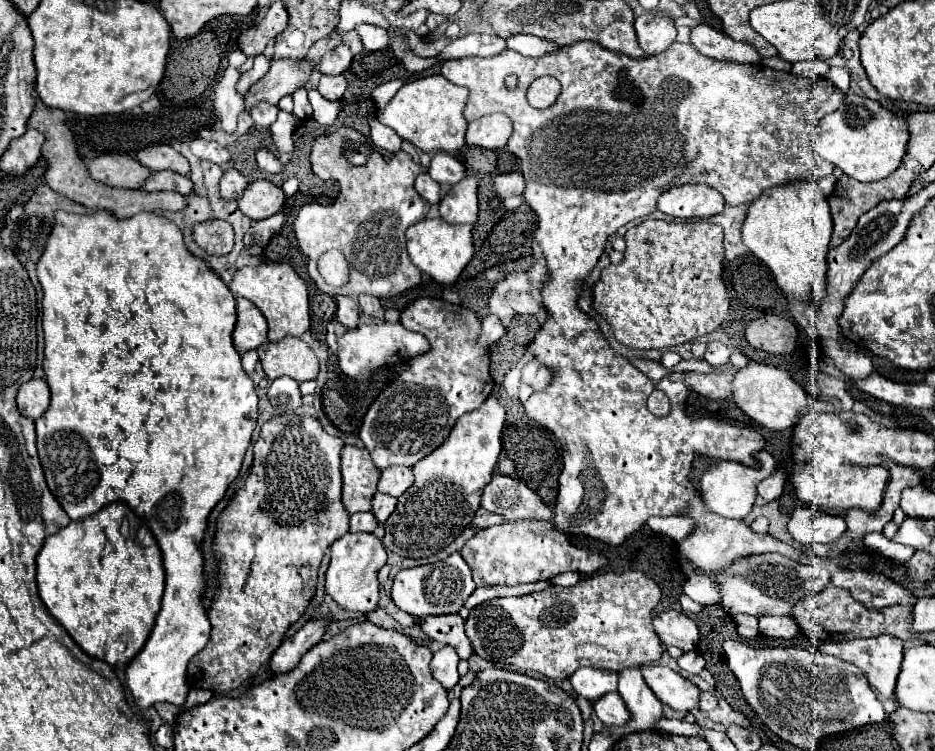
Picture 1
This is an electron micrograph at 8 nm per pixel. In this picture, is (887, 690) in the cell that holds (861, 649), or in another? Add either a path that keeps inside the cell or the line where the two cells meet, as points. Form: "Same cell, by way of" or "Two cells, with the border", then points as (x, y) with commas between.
Same cell, by way of (862, 662)

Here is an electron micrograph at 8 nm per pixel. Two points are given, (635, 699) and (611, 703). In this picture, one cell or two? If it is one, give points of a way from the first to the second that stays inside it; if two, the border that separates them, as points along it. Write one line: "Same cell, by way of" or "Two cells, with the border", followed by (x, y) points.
Two cells, with the border (605, 727), (624, 727), (631, 720), (631, 712), (618, 691)

